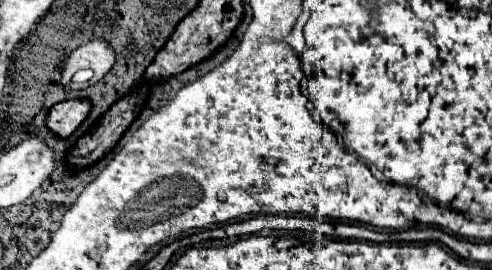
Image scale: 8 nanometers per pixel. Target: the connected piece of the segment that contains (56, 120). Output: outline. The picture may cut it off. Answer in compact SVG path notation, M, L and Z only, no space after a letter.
M75 98L75 100L65 100L55 104L49 110L49 118L47 118L47 126L51 128L51 132L55 132L61 138L71 136L77 126L87 118L87 114L91 112L91 100L89 98Z

